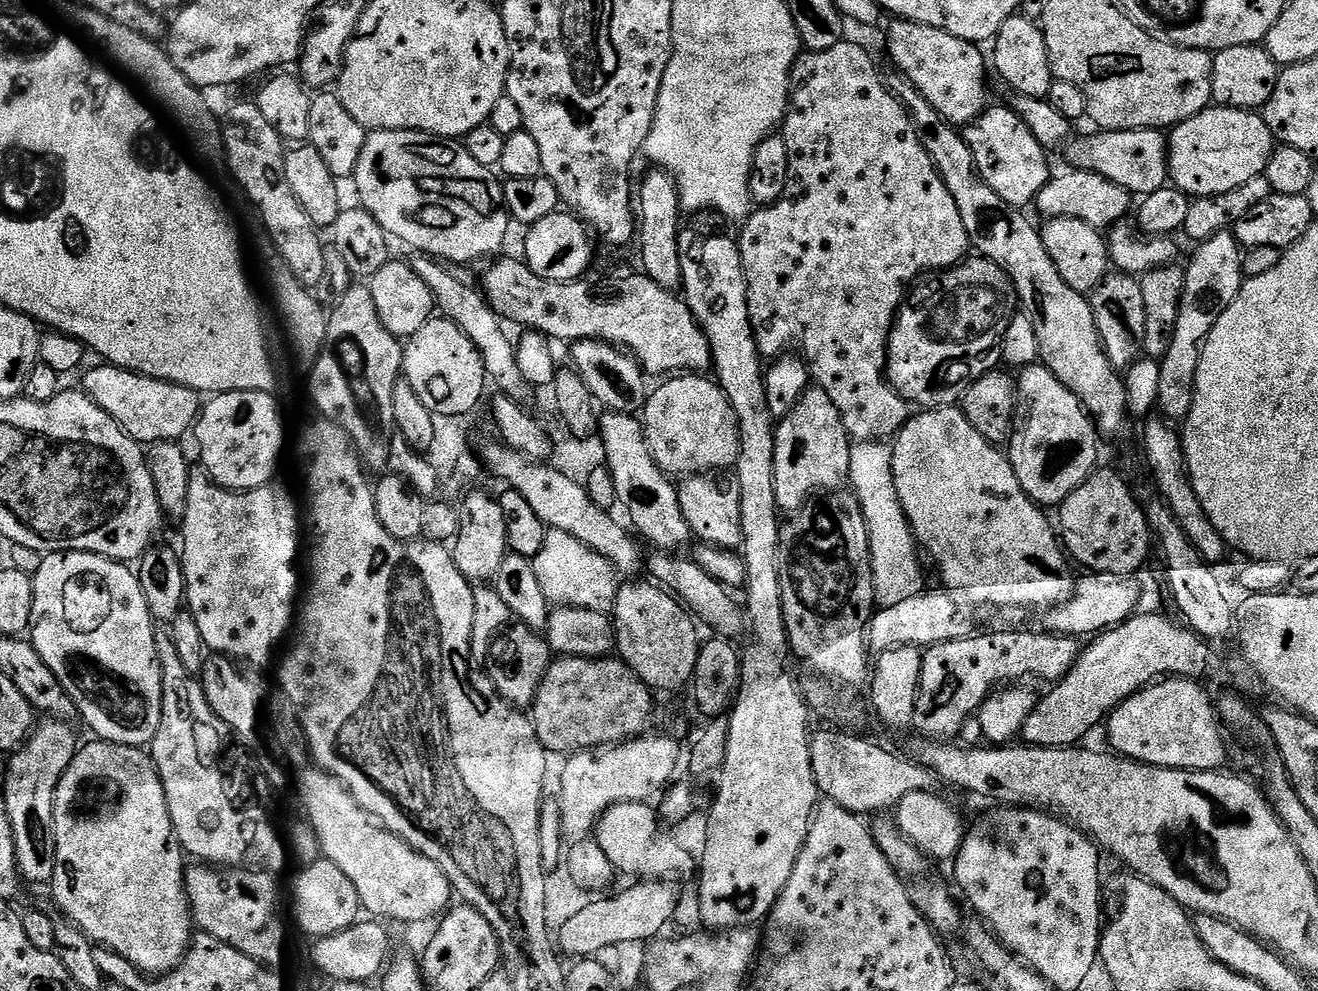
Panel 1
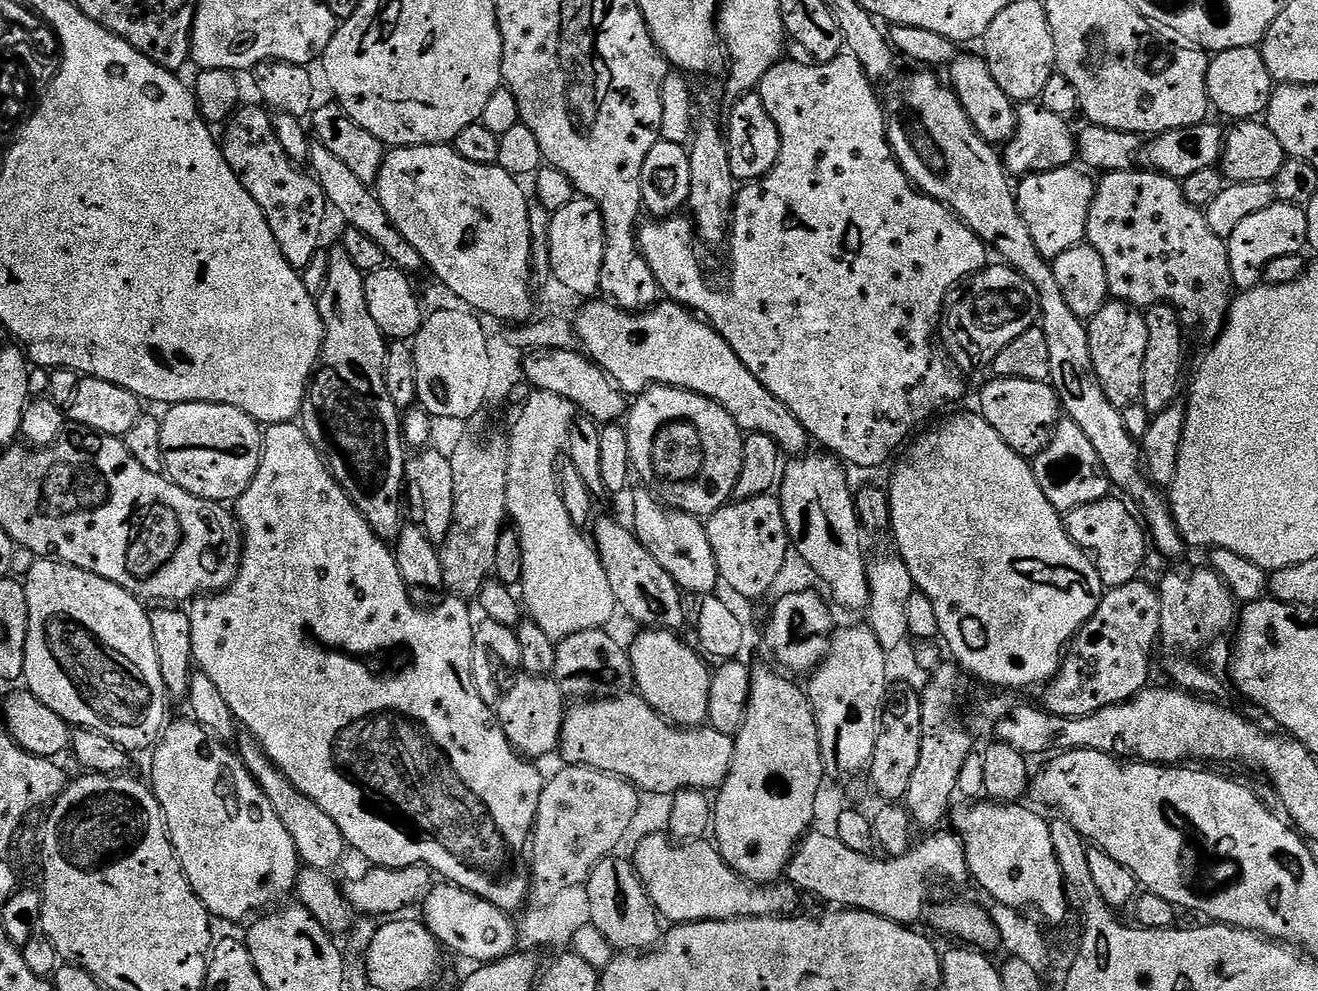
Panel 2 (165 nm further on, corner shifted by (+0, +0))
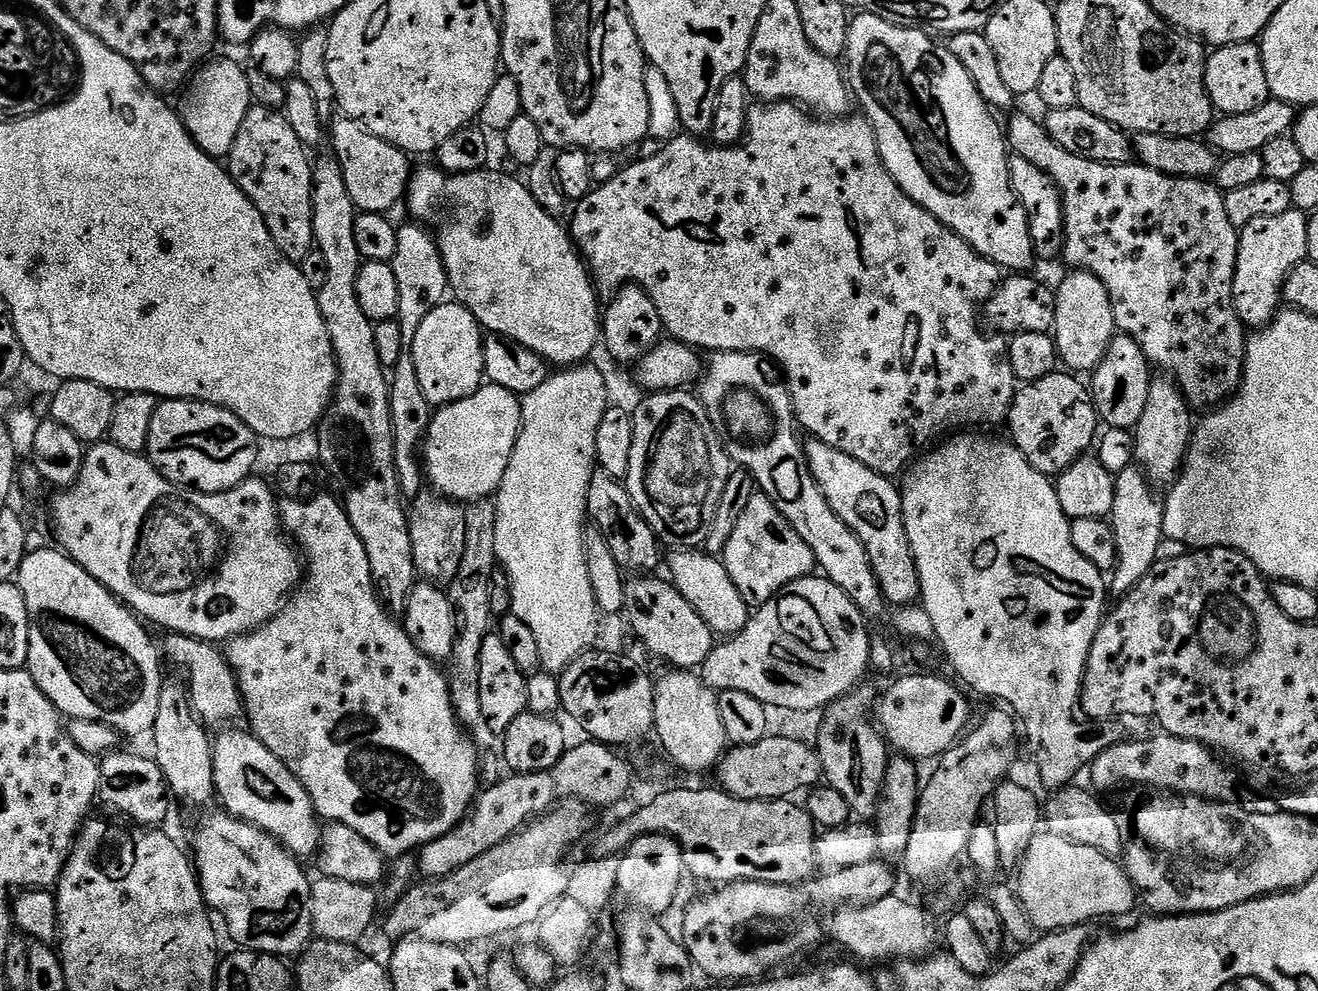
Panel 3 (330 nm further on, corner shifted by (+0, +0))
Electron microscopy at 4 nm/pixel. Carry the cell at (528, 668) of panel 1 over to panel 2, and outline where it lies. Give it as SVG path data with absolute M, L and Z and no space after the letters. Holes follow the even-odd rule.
M523 670L517 673L517 676L510 677L505 684L503 681L494 711L513 748L521 756L533 762L540 762L543 756L548 756L551 752L553 755L559 749L566 711L566 697L555 679L532 676Z

